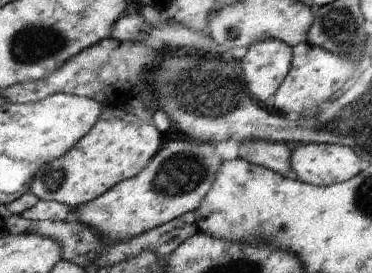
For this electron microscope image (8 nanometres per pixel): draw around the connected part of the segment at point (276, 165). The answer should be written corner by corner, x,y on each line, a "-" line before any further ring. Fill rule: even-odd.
244,140
239,144
239,158
260,165
283,176
292,176
290,169
291,145
268,140

